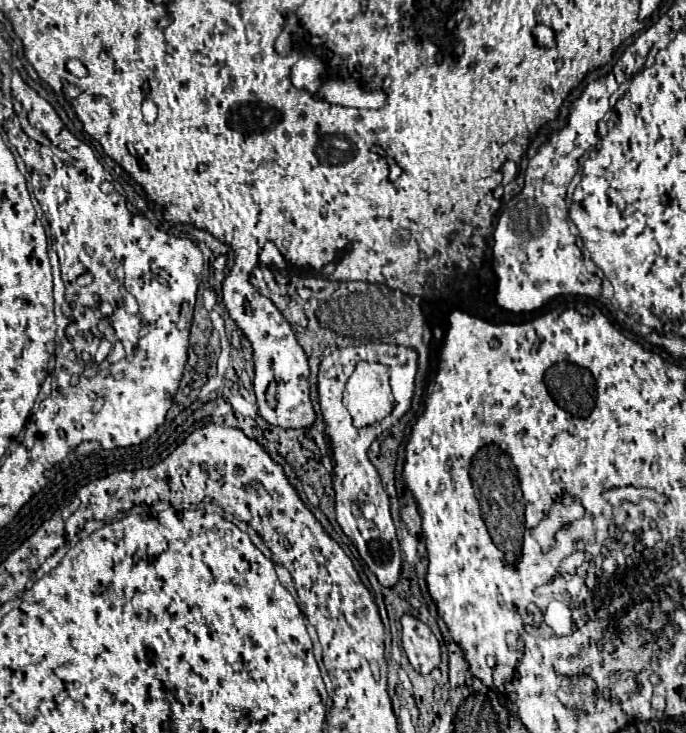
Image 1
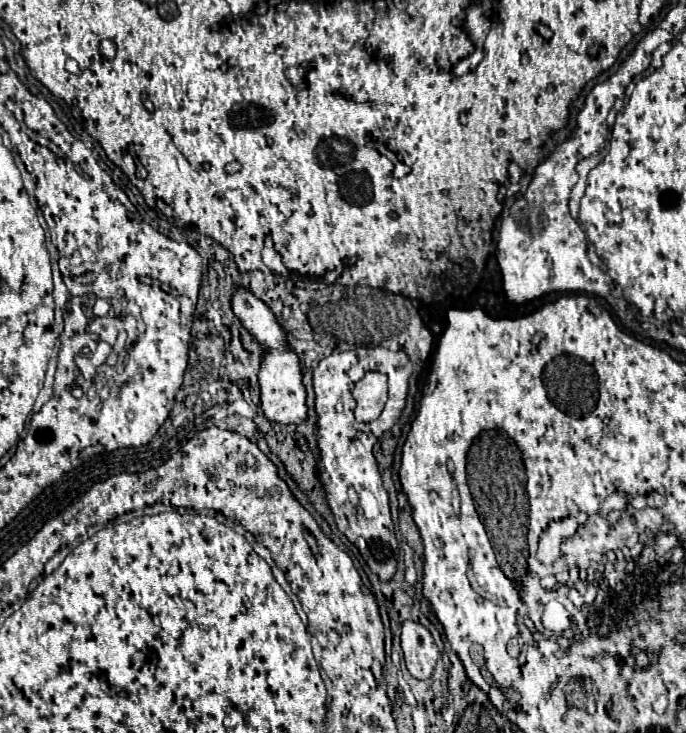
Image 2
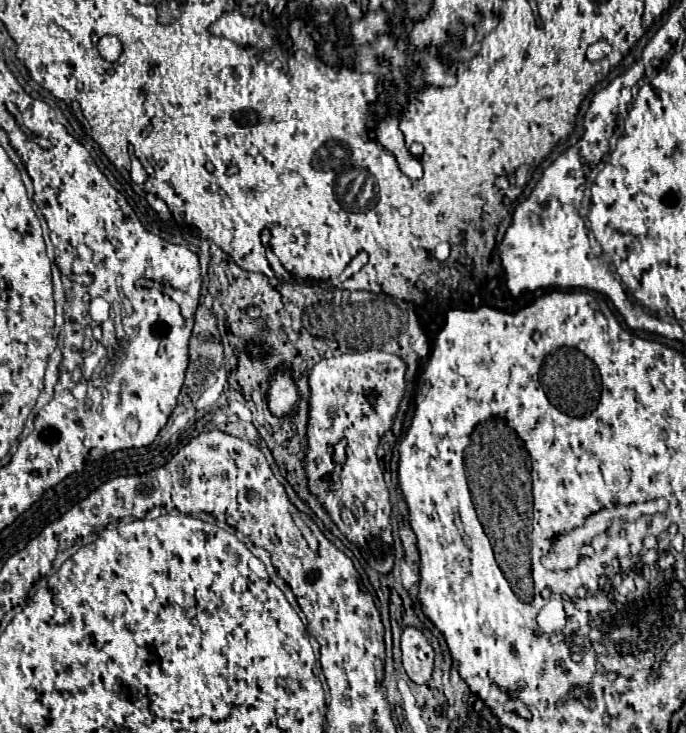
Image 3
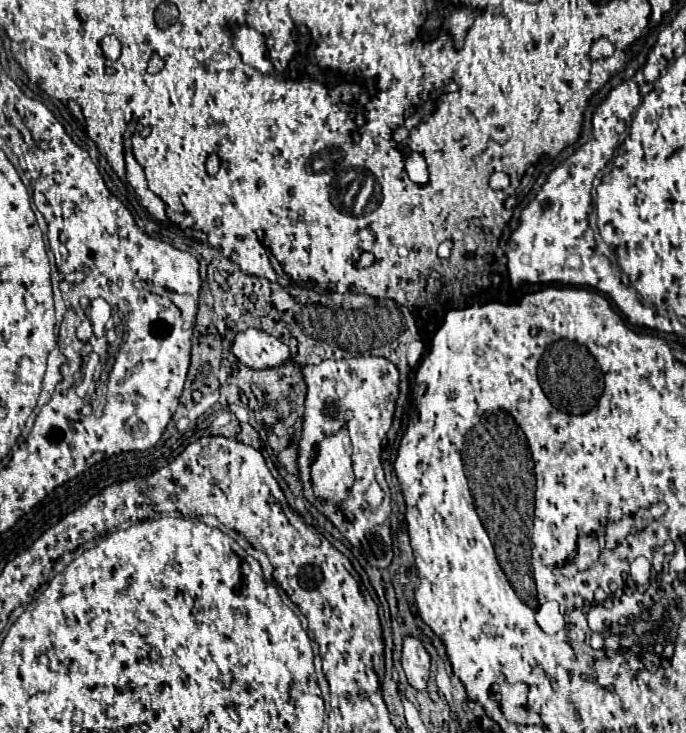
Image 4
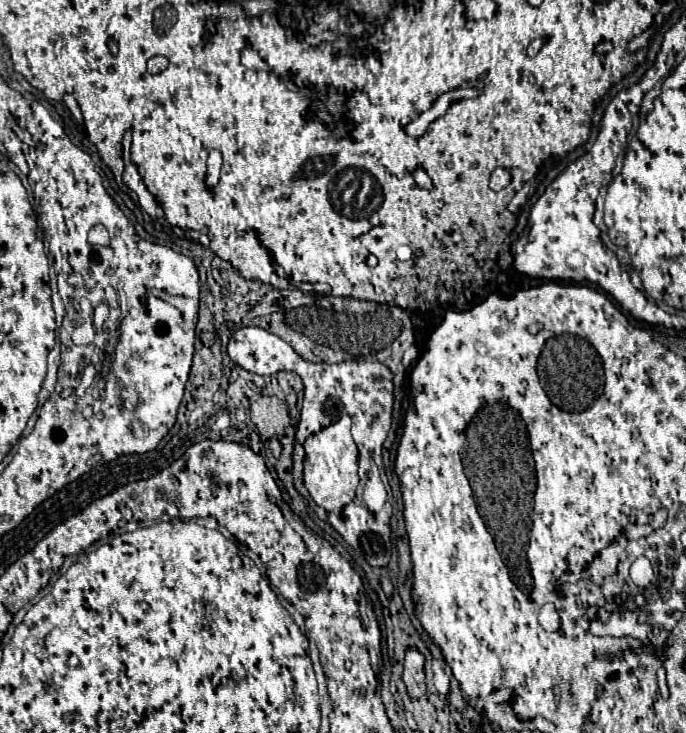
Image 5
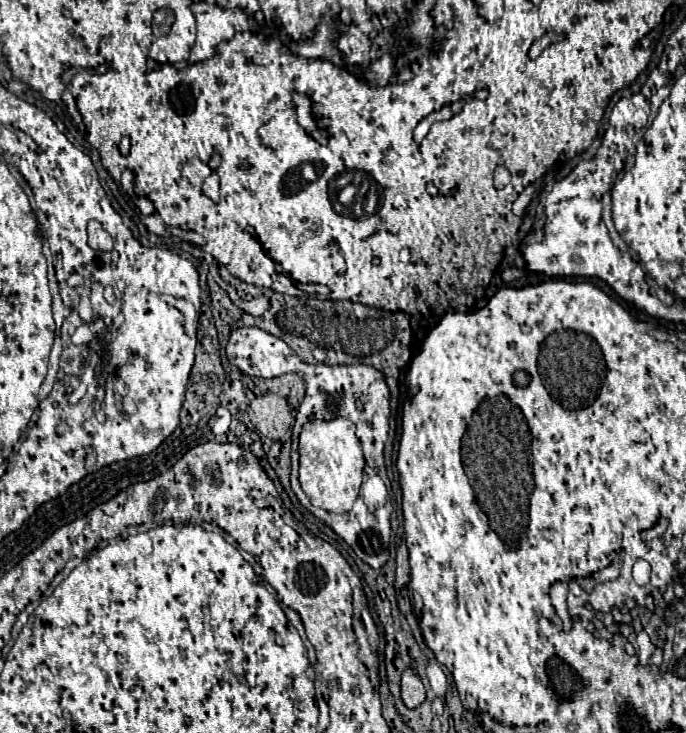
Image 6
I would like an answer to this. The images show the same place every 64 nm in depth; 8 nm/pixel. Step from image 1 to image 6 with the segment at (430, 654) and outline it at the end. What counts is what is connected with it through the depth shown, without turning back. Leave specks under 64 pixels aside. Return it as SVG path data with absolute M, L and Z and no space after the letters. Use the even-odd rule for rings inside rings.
M408 668L402 672L402 702L406 704L406 708L418 708L424 700L426 700L426 690L420 682L420 678Z

